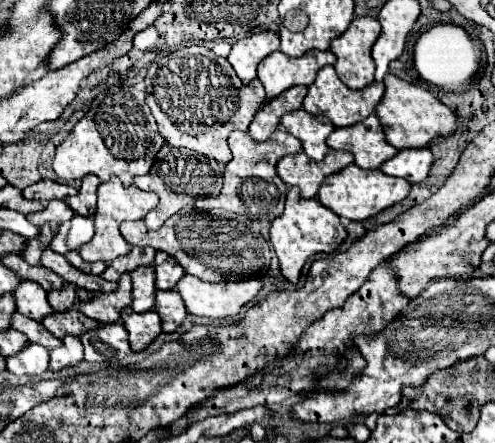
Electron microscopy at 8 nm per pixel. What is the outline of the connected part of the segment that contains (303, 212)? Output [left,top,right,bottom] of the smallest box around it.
[269,187,347,283]

